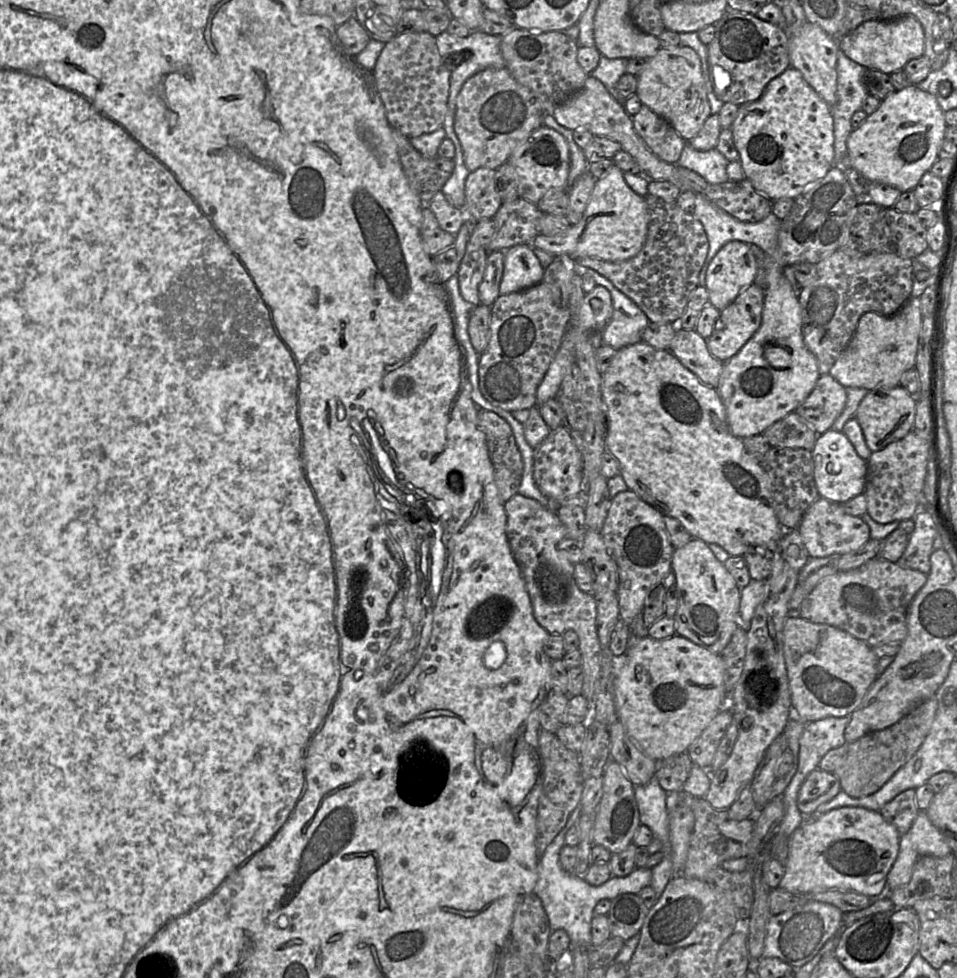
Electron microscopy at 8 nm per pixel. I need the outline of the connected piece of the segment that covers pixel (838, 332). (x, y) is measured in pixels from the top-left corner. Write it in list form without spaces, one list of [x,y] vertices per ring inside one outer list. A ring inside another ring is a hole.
[[[838,249],[816,264],[816,280],[798,291],[803,338],[818,361],[821,375],[830,369],[851,341],[859,319],[867,312],[897,313],[912,291],[912,259],[891,253],[846,253]]]

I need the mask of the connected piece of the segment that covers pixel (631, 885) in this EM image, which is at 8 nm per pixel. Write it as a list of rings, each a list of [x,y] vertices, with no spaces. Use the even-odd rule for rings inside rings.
[[[581,802],[571,813],[566,825],[549,844],[545,853],[538,861],[539,878],[533,892],[541,899],[544,910],[549,918],[552,932],[558,929],[565,930],[570,938],[570,948],[584,946],[589,953],[592,946],[591,922],[594,918],[594,908],[603,899],[612,900],[625,893],[638,894],[639,891],[650,885],[652,869],[636,868],[625,877],[612,876],[601,886],[592,886],[583,877],[577,877],[564,871],[559,863],[560,852],[565,846],[565,837],[568,830],[575,824],[582,814]]]

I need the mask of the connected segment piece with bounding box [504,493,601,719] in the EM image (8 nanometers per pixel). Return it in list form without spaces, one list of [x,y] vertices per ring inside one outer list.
[[[517,493],[504,503],[504,507],[507,540],[524,579],[535,620],[550,635],[562,636],[568,630],[572,630],[578,635],[578,650],[582,656],[581,668],[584,675],[581,694],[590,703],[589,719],[595,719],[594,694],[601,670],[601,645],[596,628],[597,601],[592,594],[584,593],[578,588],[574,579],[574,564],[558,549],[558,543],[567,537],[567,530],[553,509],[544,507],[535,499]]]

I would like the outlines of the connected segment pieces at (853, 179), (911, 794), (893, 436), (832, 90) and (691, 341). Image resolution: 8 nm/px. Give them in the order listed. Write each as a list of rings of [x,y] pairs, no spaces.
[[[853,167],[843,168],[858,204],[874,203],[882,208],[891,208],[902,193],[897,188],[871,181]]]
[[[908,789],[899,795],[897,795],[893,800],[884,805],[884,807],[879,811],[881,815],[892,825],[894,825],[899,834],[902,836],[906,834],[911,828],[913,822],[918,816],[920,810],[916,804],[916,789]]]
[[[901,385],[891,389],[869,391],[861,401],[855,418],[863,431],[867,446],[872,452],[885,448],[888,444],[904,438],[912,429],[915,420],[917,398]]]
[[[806,21],[798,30],[788,33],[790,66],[799,70],[806,82],[831,107],[837,101],[837,55],[839,40],[828,35],[820,26]]]
[[[676,328],[669,351],[703,384],[717,388],[724,362],[712,356],[707,348],[706,340],[695,329]]]

